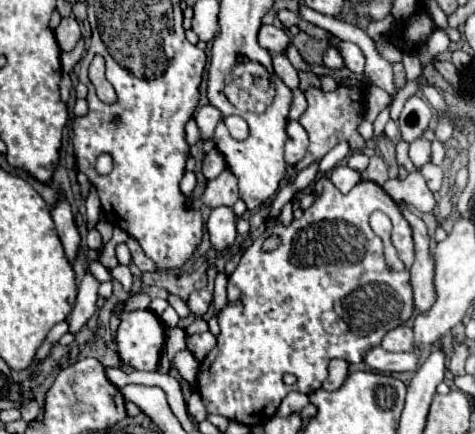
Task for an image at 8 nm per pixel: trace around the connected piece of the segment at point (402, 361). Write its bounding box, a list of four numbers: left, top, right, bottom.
[365,347,417,373]

